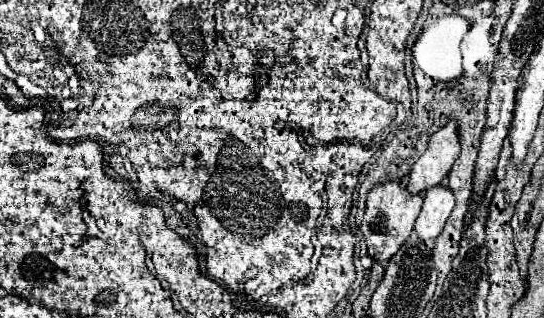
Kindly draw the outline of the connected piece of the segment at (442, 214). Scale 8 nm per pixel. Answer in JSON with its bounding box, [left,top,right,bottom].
[415,184,455,242]

